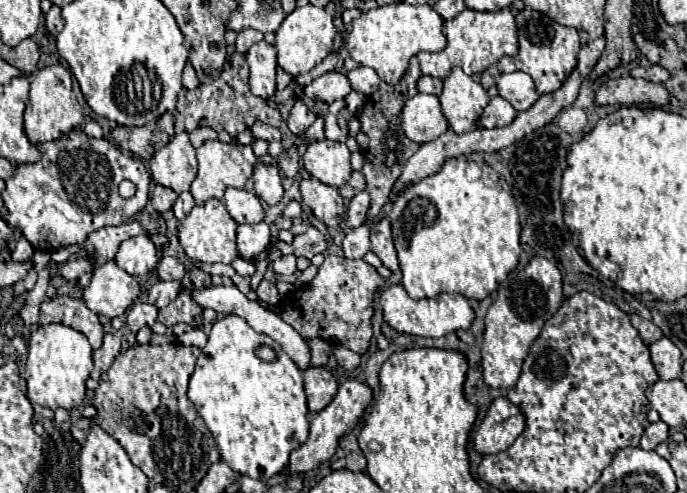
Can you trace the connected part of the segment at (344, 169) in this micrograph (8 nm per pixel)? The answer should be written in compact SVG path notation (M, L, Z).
M323 138L307 146L307 152L303 154L303 164L313 178L327 186L339 188L341 184L345 184L345 180L349 180L353 172L349 156L351 152L345 144Z

